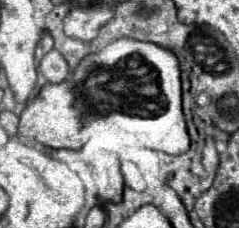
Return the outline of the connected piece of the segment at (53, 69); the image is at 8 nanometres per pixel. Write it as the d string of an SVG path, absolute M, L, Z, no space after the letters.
M51 49L39 63L39 71L43 73L43 77L49 81L49 83L59 83L63 81L67 75L69 75L69 65L65 61L65 57L57 51L57 49Z

